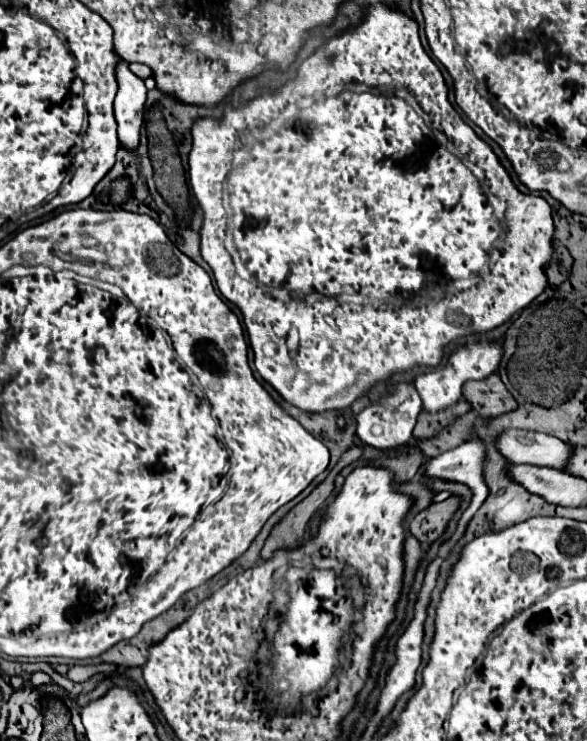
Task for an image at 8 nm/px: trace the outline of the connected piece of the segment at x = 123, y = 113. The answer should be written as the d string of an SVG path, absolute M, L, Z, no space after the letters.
M126 61L118 63L118 95L114 101L114 113L118 121L118 139L120 147L126 151L136 151L140 145L140 129L144 125L144 107L146 107L146 85L136 77Z

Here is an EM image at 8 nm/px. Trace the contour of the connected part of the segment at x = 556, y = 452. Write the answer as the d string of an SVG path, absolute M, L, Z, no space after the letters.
M504 429L496 439L496 449L510 463L530 463L562 469L570 457L570 445L540 431Z

